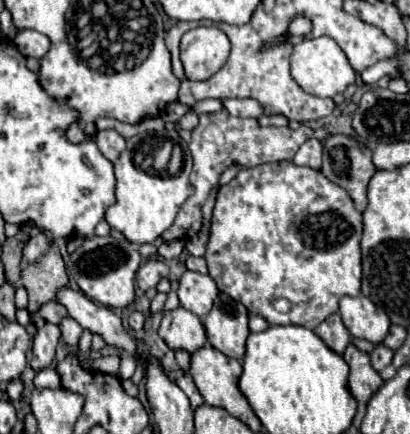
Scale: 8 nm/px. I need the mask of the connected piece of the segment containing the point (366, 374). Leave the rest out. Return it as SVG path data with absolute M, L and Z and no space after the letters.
M352 343L348 345L348 349L344 351L344 361L350 367L350 375L348 375L348 389L354 395L354 399L358 401L360 407L364 407L370 397L378 391L378 387L384 383L380 379L380 375L374 371L370 357L362 351L358 351Z

